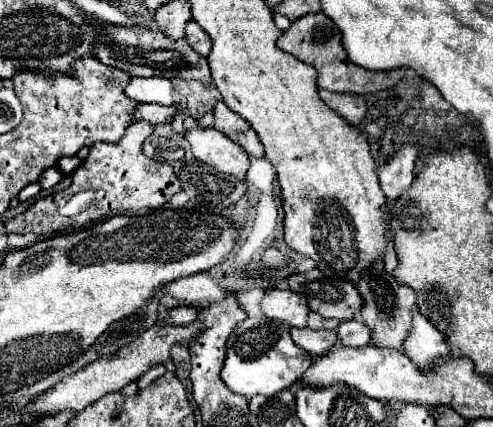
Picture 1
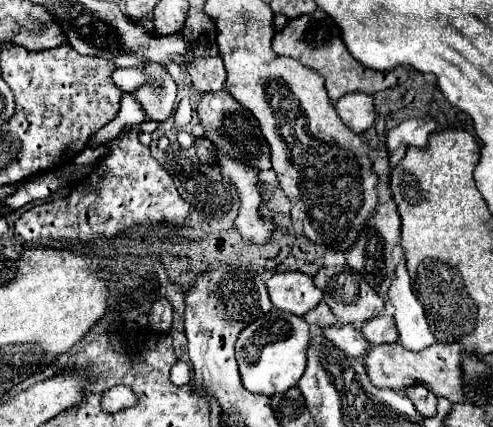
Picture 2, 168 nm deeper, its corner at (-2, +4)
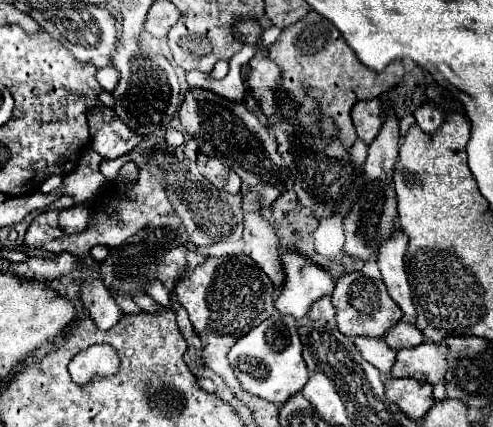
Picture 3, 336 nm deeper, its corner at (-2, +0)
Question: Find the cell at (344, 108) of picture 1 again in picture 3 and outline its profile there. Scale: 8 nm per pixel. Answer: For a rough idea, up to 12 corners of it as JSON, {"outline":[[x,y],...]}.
{"outline":[[381,100],[357,102],[353,124],[363,142],[381,130]]}

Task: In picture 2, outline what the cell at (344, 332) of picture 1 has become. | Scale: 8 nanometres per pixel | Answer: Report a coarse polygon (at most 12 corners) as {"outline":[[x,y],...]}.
{"outline":[[389,314],[363,322],[359,332],[371,344],[397,340]]}

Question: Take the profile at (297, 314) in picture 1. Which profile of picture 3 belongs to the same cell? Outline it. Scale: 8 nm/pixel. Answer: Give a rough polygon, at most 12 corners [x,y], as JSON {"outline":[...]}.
{"outline":[[297,250],[281,260],[287,278],[275,308],[299,320],[333,292],[325,268]]}

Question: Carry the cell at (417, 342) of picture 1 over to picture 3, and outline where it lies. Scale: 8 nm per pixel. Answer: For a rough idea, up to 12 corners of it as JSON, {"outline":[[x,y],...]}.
{"outline":[[407,234],[395,236],[379,248],[377,264],[395,304],[415,316],[407,282]]}

